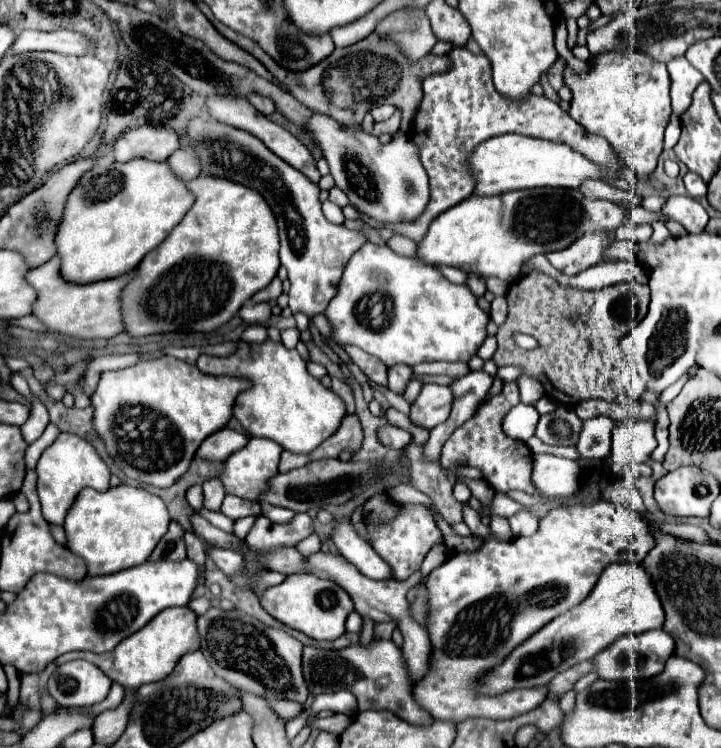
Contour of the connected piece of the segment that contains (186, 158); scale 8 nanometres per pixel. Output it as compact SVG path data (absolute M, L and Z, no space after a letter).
M176 150L174 156L170 156L166 162L182 182L190 182L200 174L198 172L198 160L194 160L194 156L190 156L190 152Z

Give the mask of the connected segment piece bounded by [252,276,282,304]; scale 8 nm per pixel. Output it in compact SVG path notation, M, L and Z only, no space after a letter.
M276 276L266 288L262 288L260 292L256 292L254 296L252 296L252 300L258 304L258 302L268 302L268 300L276 300L278 296L282 294L282 282L280 282L280 278Z

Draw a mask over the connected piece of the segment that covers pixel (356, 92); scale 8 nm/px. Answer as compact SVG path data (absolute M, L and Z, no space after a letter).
M370 34L366 40L360 40L358 44L352 44L350 48L336 48L326 62L326 68L328 66L336 66L336 74L338 76L342 74L340 80L350 80L352 84L350 86L350 106L334 106L334 104L326 106L328 116L334 116L342 124L360 124L364 114L370 112L374 106L392 104L402 112L402 126L400 126L402 132L408 132L414 124L414 116L422 100L422 94L420 94L422 80L430 74L448 72L452 62L446 54L436 56L432 52L412 62L394 42L378 34Z

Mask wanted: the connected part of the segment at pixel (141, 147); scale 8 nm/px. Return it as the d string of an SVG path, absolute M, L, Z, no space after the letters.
M136 128L134 132L126 132L114 144L114 160L128 162L132 158L146 158L154 162L164 162L178 148L178 134L166 132L166 128Z

